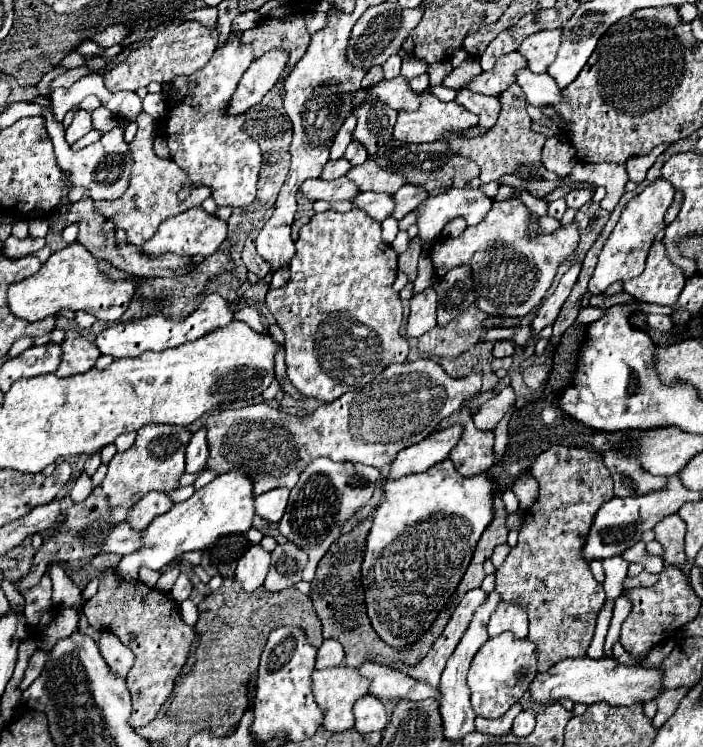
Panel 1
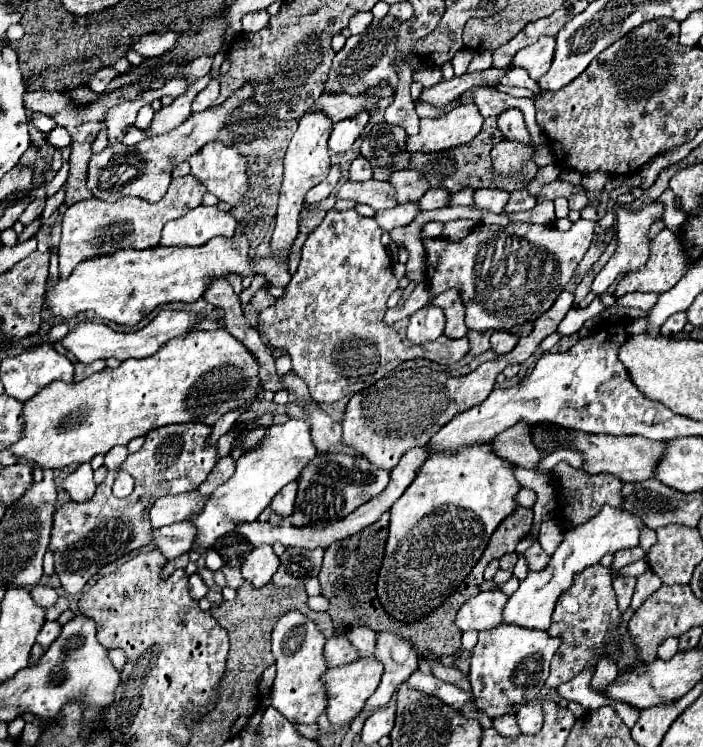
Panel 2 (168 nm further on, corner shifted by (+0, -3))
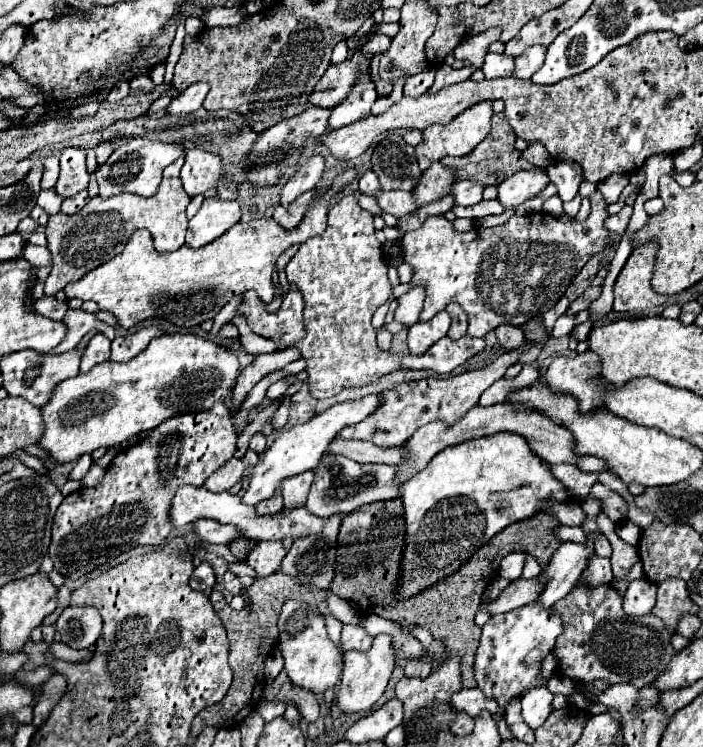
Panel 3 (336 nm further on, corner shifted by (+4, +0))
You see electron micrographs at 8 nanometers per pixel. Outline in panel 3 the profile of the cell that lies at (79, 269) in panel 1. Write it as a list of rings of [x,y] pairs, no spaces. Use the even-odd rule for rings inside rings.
[[[353,169],[335,177],[331,189],[311,205],[305,219],[291,231],[279,227],[275,219],[255,219],[245,225],[233,225],[223,233],[223,237],[217,237],[201,249],[183,245],[177,251],[159,253],[153,247],[147,229],[139,229],[133,233],[123,253],[95,267],[91,273],[85,273],[79,281],[67,285],[63,293],[67,299],[77,297],[81,301],[95,301],[99,309],[113,313],[123,329],[129,329],[147,317],[163,317],[177,327],[193,327],[213,319],[229,299],[245,293],[247,289],[255,289],[259,299],[269,303],[275,295],[271,279],[279,255],[283,255],[291,245],[303,243],[325,231],[329,199],[355,177],[357,171]]]

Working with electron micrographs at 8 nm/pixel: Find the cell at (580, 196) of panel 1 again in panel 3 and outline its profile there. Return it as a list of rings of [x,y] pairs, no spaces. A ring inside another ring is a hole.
[[[571,161],[551,163],[547,167],[547,175],[551,183],[555,183],[561,201],[571,201],[577,195],[579,185],[585,181],[580,165]]]

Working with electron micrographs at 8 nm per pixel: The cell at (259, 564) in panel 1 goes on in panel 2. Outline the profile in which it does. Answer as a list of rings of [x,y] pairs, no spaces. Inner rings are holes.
[[[259,546],[245,558],[241,572],[243,572],[245,580],[251,580],[255,584],[255,588],[261,588],[273,578],[277,568],[279,568],[279,558],[273,552],[273,548]]]

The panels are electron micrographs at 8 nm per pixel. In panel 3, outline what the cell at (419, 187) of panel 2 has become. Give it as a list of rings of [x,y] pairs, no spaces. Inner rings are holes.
[[[435,163],[427,171],[423,171],[423,175],[419,177],[419,181],[417,181],[415,189],[411,191],[411,195],[415,197],[415,203],[421,207],[429,201],[445,197],[451,189],[453,181],[455,181],[453,175],[441,163]]]

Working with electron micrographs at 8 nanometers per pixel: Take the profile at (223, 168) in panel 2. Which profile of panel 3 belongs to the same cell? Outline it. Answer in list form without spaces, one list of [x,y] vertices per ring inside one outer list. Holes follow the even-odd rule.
[[[189,149],[185,155],[185,165],[181,169],[181,181],[185,191],[193,197],[209,189],[217,189],[221,169],[223,169],[221,157],[201,149]]]

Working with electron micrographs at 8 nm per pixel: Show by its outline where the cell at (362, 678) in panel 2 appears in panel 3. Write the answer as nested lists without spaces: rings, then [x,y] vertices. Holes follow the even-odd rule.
[[[377,635],[369,651],[345,651],[343,653],[343,675],[341,675],[341,685],[337,689],[337,699],[335,705],[343,713],[359,713],[367,711],[373,707],[373,703],[383,695],[387,681],[391,677],[391,671],[395,667],[395,655],[391,651],[391,637],[389,635]]]

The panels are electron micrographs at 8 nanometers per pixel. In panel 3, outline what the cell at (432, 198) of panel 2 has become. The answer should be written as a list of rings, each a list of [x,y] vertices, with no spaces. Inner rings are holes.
[[[457,181],[451,187],[451,197],[455,199],[455,205],[475,205],[481,201],[483,185],[473,181]]]

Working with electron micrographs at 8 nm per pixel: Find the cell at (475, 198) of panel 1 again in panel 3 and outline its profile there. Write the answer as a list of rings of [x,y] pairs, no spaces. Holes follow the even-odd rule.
[[[543,169],[537,171],[519,171],[511,177],[507,177],[497,187],[497,201],[507,205],[507,209],[527,201],[529,197],[537,195],[545,185],[549,183],[549,177]]]

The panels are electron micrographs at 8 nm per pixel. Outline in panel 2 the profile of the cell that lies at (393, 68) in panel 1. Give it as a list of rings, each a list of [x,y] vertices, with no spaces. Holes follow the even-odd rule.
[[[399,68],[397,74],[399,74],[399,86],[395,88],[393,104],[385,110],[385,120],[389,124],[401,126],[409,136],[413,136],[419,132],[419,116],[415,114],[415,102],[409,96],[413,70]]]

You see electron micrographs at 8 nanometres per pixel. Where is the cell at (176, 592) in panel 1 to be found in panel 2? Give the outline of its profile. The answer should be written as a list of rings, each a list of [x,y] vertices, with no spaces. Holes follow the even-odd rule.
[[[193,574],[193,576],[189,578],[189,592],[191,592],[191,596],[193,596],[195,600],[201,600],[201,598],[209,592],[207,584],[201,580],[199,574]]]

